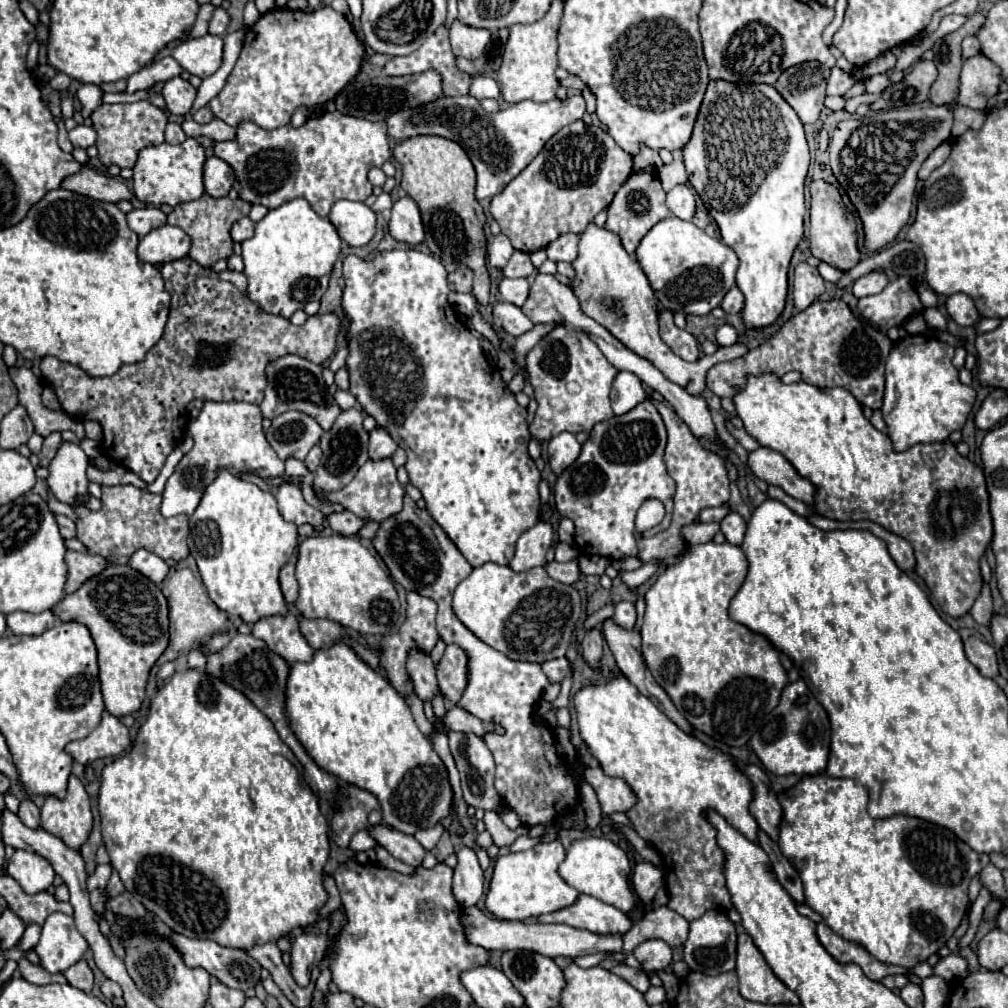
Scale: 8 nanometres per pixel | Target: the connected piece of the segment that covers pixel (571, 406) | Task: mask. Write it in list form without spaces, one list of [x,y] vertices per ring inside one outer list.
[[[557,326],[549,332],[535,348],[529,350],[525,358],[531,384],[535,388],[537,410],[529,424],[529,432],[539,442],[551,440],[561,432],[589,432],[597,422],[609,420],[613,416],[609,390],[617,374],[615,366],[607,362],[599,346],[585,334]]]

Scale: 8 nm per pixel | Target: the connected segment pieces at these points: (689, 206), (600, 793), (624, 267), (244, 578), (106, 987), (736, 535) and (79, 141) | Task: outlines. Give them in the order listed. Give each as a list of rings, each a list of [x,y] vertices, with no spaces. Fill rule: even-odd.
[[[677,184],[667,192],[667,208],[681,220],[691,220],[695,214],[695,196],[687,184]]]
[[[589,764],[583,772],[583,778],[587,784],[593,786],[603,814],[613,814],[613,812],[625,812],[635,804],[635,794],[623,782],[621,778],[611,778],[603,774],[601,766]]]
[[[589,222],[579,236],[579,256],[573,262],[573,270],[575,276],[571,278],[571,290],[581,304],[581,310],[597,324],[607,328],[629,350],[641,358],[647,358],[657,370],[663,372],[665,378],[683,386],[693,396],[699,396],[705,388],[705,374],[711,366],[745,356],[749,352],[747,344],[733,344],[729,348],[719,348],[713,356],[703,356],[697,362],[685,362],[675,356],[659,336],[657,298],[645,272],[641,270],[639,262],[625,252],[619,236],[603,226],[597,226],[595,222]]]
[[[227,468],[217,470],[217,478],[205,488],[203,498],[197,510],[189,518],[189,550],[197,560],[203,584],[207,586],[209,598],[225,612],[237,614],[247,624],[255,624],[259,618],[287,614],[287,604],[283,602],[283,594],[279,588],[279,570],[293,556],[299,540],[297,526],[283,520],[277,510],[277,500],[271,492],[261,490],[257,484],[245,482],[233,476]]]
[[[105,980],[105,982],[101,984],[101,992],[103,992],[103,996],[109,998],[109,1000],[121,998],[121,988],[119,988],[119,984],[113,982],[113,980]]]
[[[729,512],[723,520],[721,520],[721,532],[725,534],[727,542],[729,544],[735,544],[739,546],[743,542],[743,536],[745,536],[745,520],[737,514],[737,512]]]
[[[75,126],[71,132],[69,132],[69,140],[75,148],[89,148],[95,144],[97,140],[97,134],[93,128],[89,126]]]

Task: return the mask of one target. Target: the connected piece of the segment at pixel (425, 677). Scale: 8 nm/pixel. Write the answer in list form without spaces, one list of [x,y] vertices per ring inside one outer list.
[[[411,650],[407,668],[411,670],[411,678],[415,678],[415,692],[421,700],[431,702],[433,696],[439,694],[439,684],[435,676],[435,666],[427,654],[419,654],[419,650]]]

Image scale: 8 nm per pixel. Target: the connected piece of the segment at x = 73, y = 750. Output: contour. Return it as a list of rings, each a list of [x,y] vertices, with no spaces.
[[[105,712],[103,722],[99,728],[95,728],[87,738],[69,742],[65,746],[65,752],[73,756],[73,760],[87,764],[97,758],[117,756],[129,748],[129,730],[123,726],[119,718]]]

